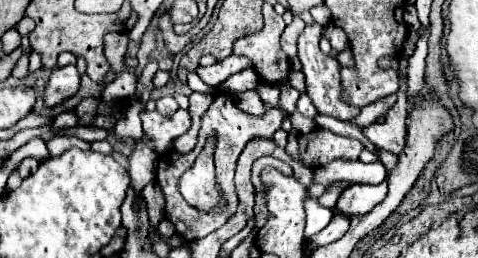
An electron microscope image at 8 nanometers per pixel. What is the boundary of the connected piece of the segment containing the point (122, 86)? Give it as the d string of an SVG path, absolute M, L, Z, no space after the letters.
M127 68L111 84L107 84L107 88L103 90L103 102L117 102L123 98L133 98L135 86L137 86L137 80L135 80L133 72L129 72L129 68Z

